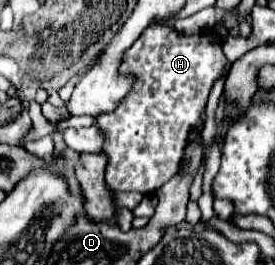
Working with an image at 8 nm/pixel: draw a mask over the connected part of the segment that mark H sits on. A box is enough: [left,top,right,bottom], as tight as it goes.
[96,24,232,196]

